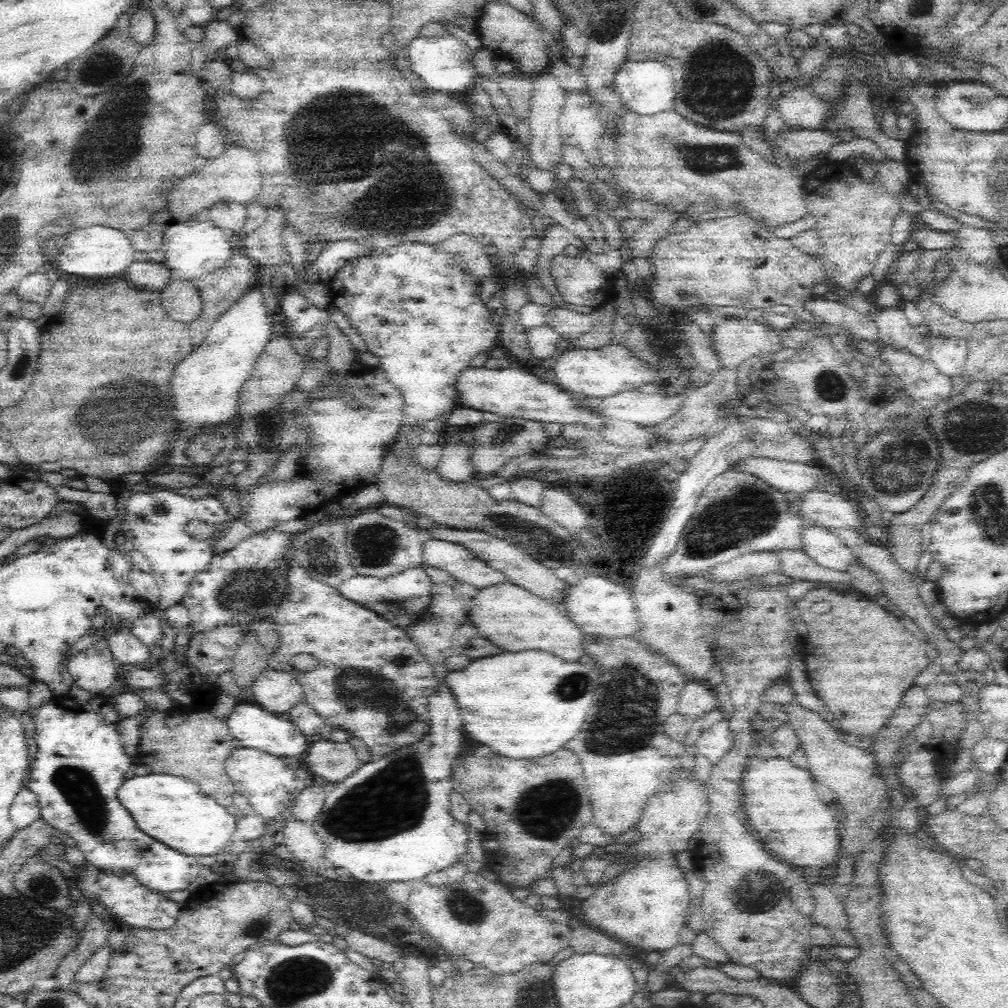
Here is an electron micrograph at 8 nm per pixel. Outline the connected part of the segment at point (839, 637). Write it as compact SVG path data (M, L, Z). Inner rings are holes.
M811 589L796 602L796 607L809 632L806 637L801 638L799 645L800 653L805 657L804 665L808 670L808 678L810 678L816 694L826 704L828 712L832 712L834 718L840 722L841 730L854 736L873 736L886 726L886 722L888 722L888 718L892 718L894 710L900 708L900 702L902 702L906 690L910 690L914 686L917 677L929 664L926 656L927 642L917 638L902 624L901 619L870 601L868 595L859 591L841 593L827 589ZM817 602L828 602L830 612L823 615L812 612L810 608Z

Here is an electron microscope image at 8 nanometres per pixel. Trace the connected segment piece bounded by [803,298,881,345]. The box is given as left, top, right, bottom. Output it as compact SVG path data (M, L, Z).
M812 298L803 304L803 308L821 322L845 328L846 334L852 334L854 338L868 343L876 343L876 345L881 342L873 318L860 315L858 311L840 303L840 301Z

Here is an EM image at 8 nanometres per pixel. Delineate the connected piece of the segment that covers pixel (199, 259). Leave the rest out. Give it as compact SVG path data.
M205 215L199 218L194 217L193 219L188 219L186 222L181 223L172 221L163 236L163 250L165 259L162 264L171 270L171 278L191 281L195 278L203 277L208 273L220 270L234 253L222 229L220 230L220 227L208 220Z

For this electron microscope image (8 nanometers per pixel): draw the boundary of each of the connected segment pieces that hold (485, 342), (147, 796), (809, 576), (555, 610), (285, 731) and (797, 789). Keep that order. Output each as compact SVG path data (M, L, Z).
M404 243L400 244L400 246L392 246L392 248L378 250L378 252L374 252L374 254L366 253L366 256L360 255L353 261L348 261L342 268L339 268L339 273L335 274L333 281L330 286L328 286L332 298L331 302L340 310L340 313L346 314L348 317L349 322L346 327L351 330L356 330L357 333L362 335L362 339L364 339L366 346L368 346L367 350L374 354L374 356L378 356L378 368L385 372L387 380L402 393L402 401L404 401L402 413L404 413L404 418L402 418L402 422L400 422L400 429L398 430L398 434L396 434L396 438L390 442L387 448L384 448L384 459L388 455L401 457L404 453L414 451L418 445L422 445L422 438L420 437L420 434L424 432L422 429L423 426L421 425L422 422L426 422L426 420L436 420L436 418L442 420L442 418L445 418L459 405L455 389L457 376L465 368L468 368L468 364L470 364L470 361L475 356L484 354L484 352L489 353L494 347L498 346L499 324L495 322L493 311L480 301L480 295L478 295L480 280L480 277L470 275L470 273L458 263L458 259L454 257L452 251L440 251L440 249L436 249L433 244Z
M136 774L126 779L117 792L120 804L132 815L140 830L164 843L172 850L188 856L215 856L228 850L232 833L237 830L236 814L216 804L210 796L200 792L199 786L188 778L170 774Z
M780 550L778 555L780 556L779 573L784 576L810 582L845 583L847 585L851 583L850 575L846 571L823 568L801 550Z
M510 582L488 586L468 601L468 609L473 626L478 628L478 639L487 639L508 652L543 650L555 654L565 662L576 662L580 656L584 658L582 650L585 634L579 626L561 607L520 586Z
M254 702L236 705L225 720L234 739L240 740L242 747L256 749L270 753L277 757L284 757L296 766L304 766L305 754L310 746L310 738L302 736L298 727L290 720L277 717L276 714L266 712Z
M753 754L743 774L743 804L748 816L748 830L764 842L764 848L772 852L780 862L800 867L829 868L838 856L838 822L830 810L820 802L812 790L812 776L808 770L796 768L790 759L771 757L762 759Z

